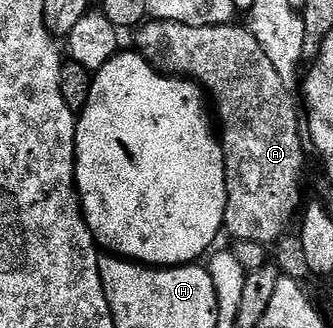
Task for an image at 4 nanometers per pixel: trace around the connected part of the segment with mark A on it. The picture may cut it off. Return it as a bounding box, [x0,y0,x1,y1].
[134,20,307,244]

